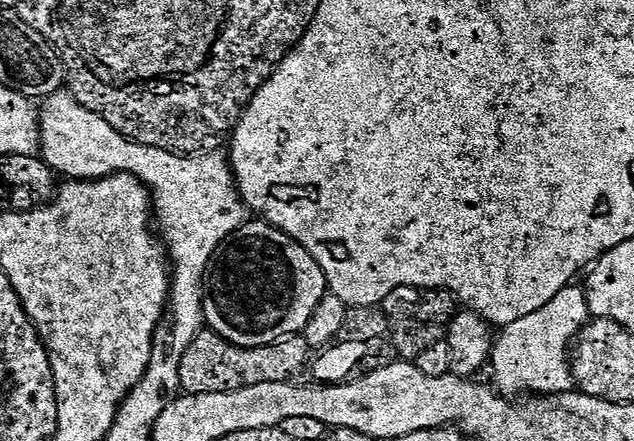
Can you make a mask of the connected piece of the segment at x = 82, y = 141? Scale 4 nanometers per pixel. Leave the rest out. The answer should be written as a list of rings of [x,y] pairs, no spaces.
[[[53,97],[39,107],[40,115],[40,145],[42,161],[49,171],[61,170],[72,180],[101,180],[111,178],[113,174],[131,174],[139,179],[150,191],[154,218],[158,223],[159,233],[164,233],[166,254],[170,259],[170,309],[168,316],[171,322],[171,337],[181,341],[184,346],[196,338],[203,330],[204,296],[206,279],[214,259],[221,253],[220,242],[231,241],[240,231],[248,216],[247,207],[236,187],[233,176],[231,157],[224,150],[212,151],[208,154],[194,157],[182,157],[179,154],[162,152],[160,148],[138,146],[128,138],[122,138],[119,132],[100,114],[88,109],[87,105],[75,102],[72,98]]]

